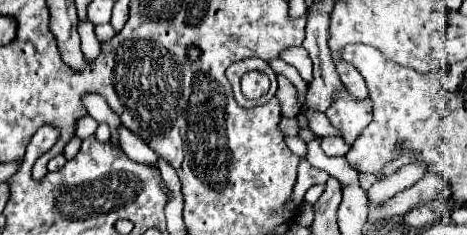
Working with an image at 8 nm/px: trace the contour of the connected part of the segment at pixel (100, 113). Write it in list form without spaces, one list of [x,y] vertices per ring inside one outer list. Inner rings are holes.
[[[96,95],[96,97],[92,97],[92,99],[86,97],[86,107],[90,107],[88,113],[90,113],[94,119],[98,119],[98,123],[108,123],[110,133],[112,133],[112,141],[114,141],[116,145],[120,145],[118,129],[120,129],[122,123],[120,123],[120,117],[108,107],[108,103],[106,103],[100,95]],[[90,103],[92,103],[92,105],[90,105]]]

